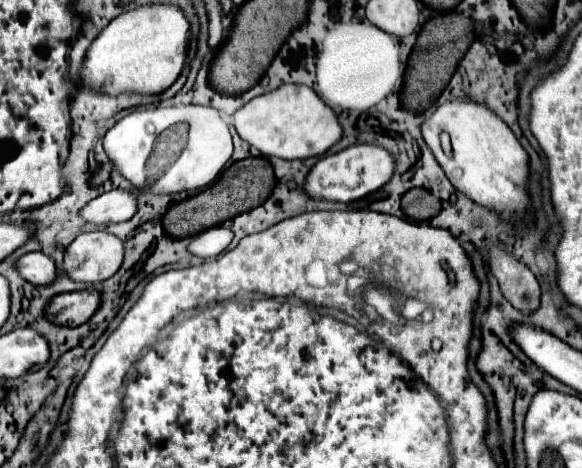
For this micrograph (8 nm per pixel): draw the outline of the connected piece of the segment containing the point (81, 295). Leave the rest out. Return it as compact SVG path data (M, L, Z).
M76 291L76 293L60 293L50 299L46 307L46 317L56 325L82 325L86 323L94 311L100 307L98 291Z

